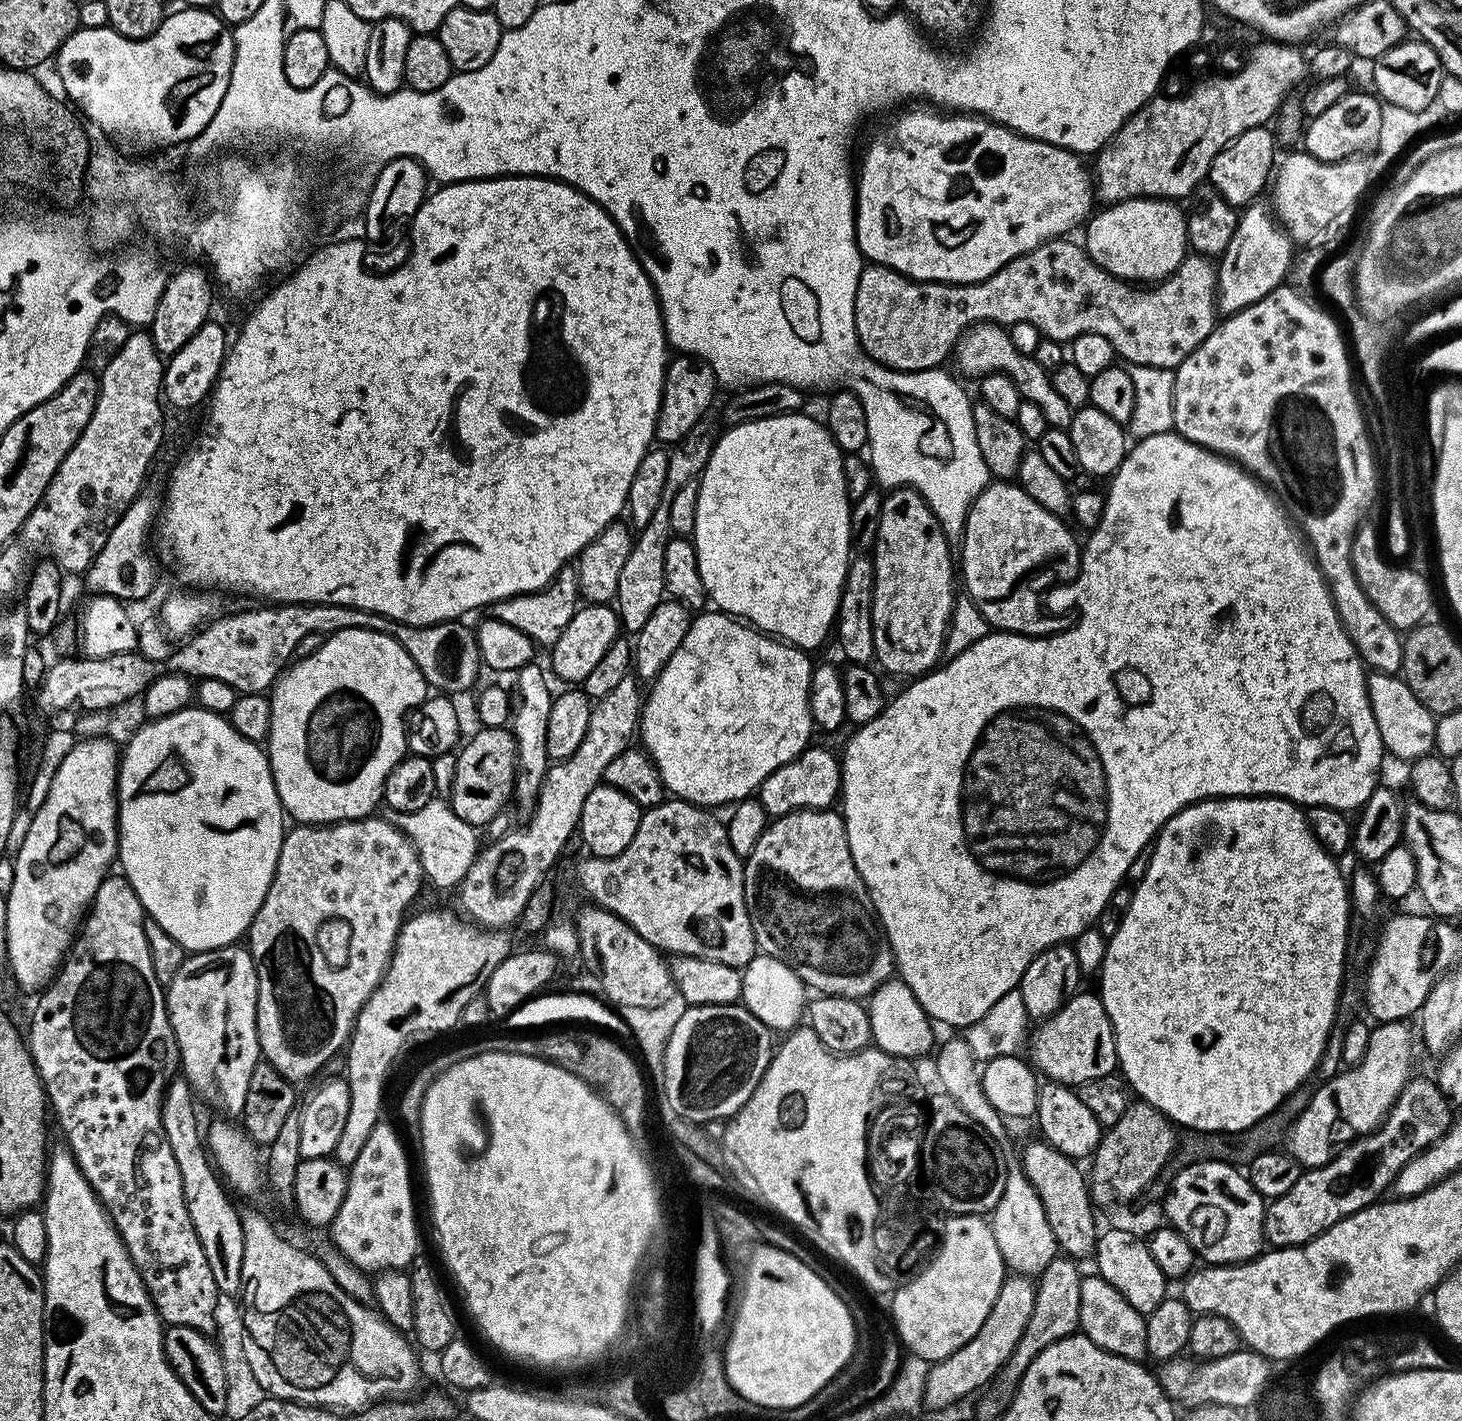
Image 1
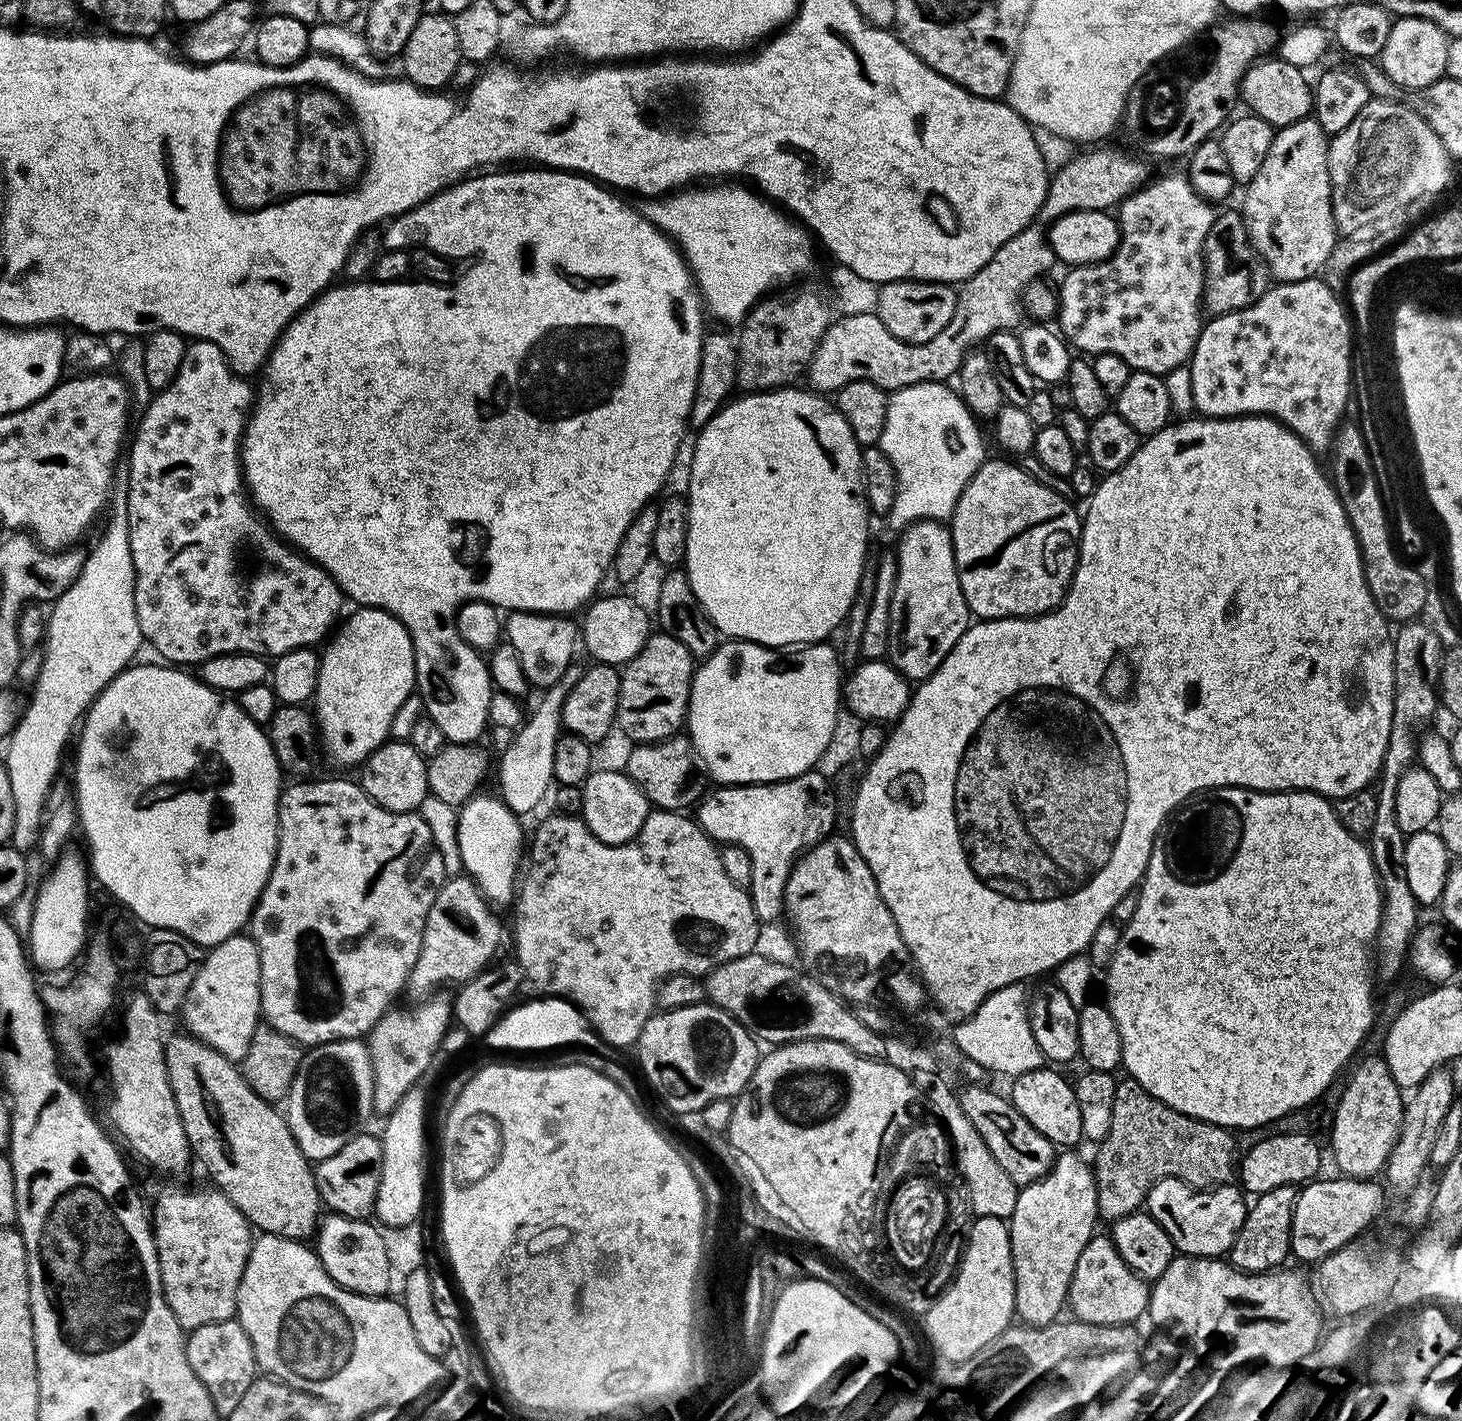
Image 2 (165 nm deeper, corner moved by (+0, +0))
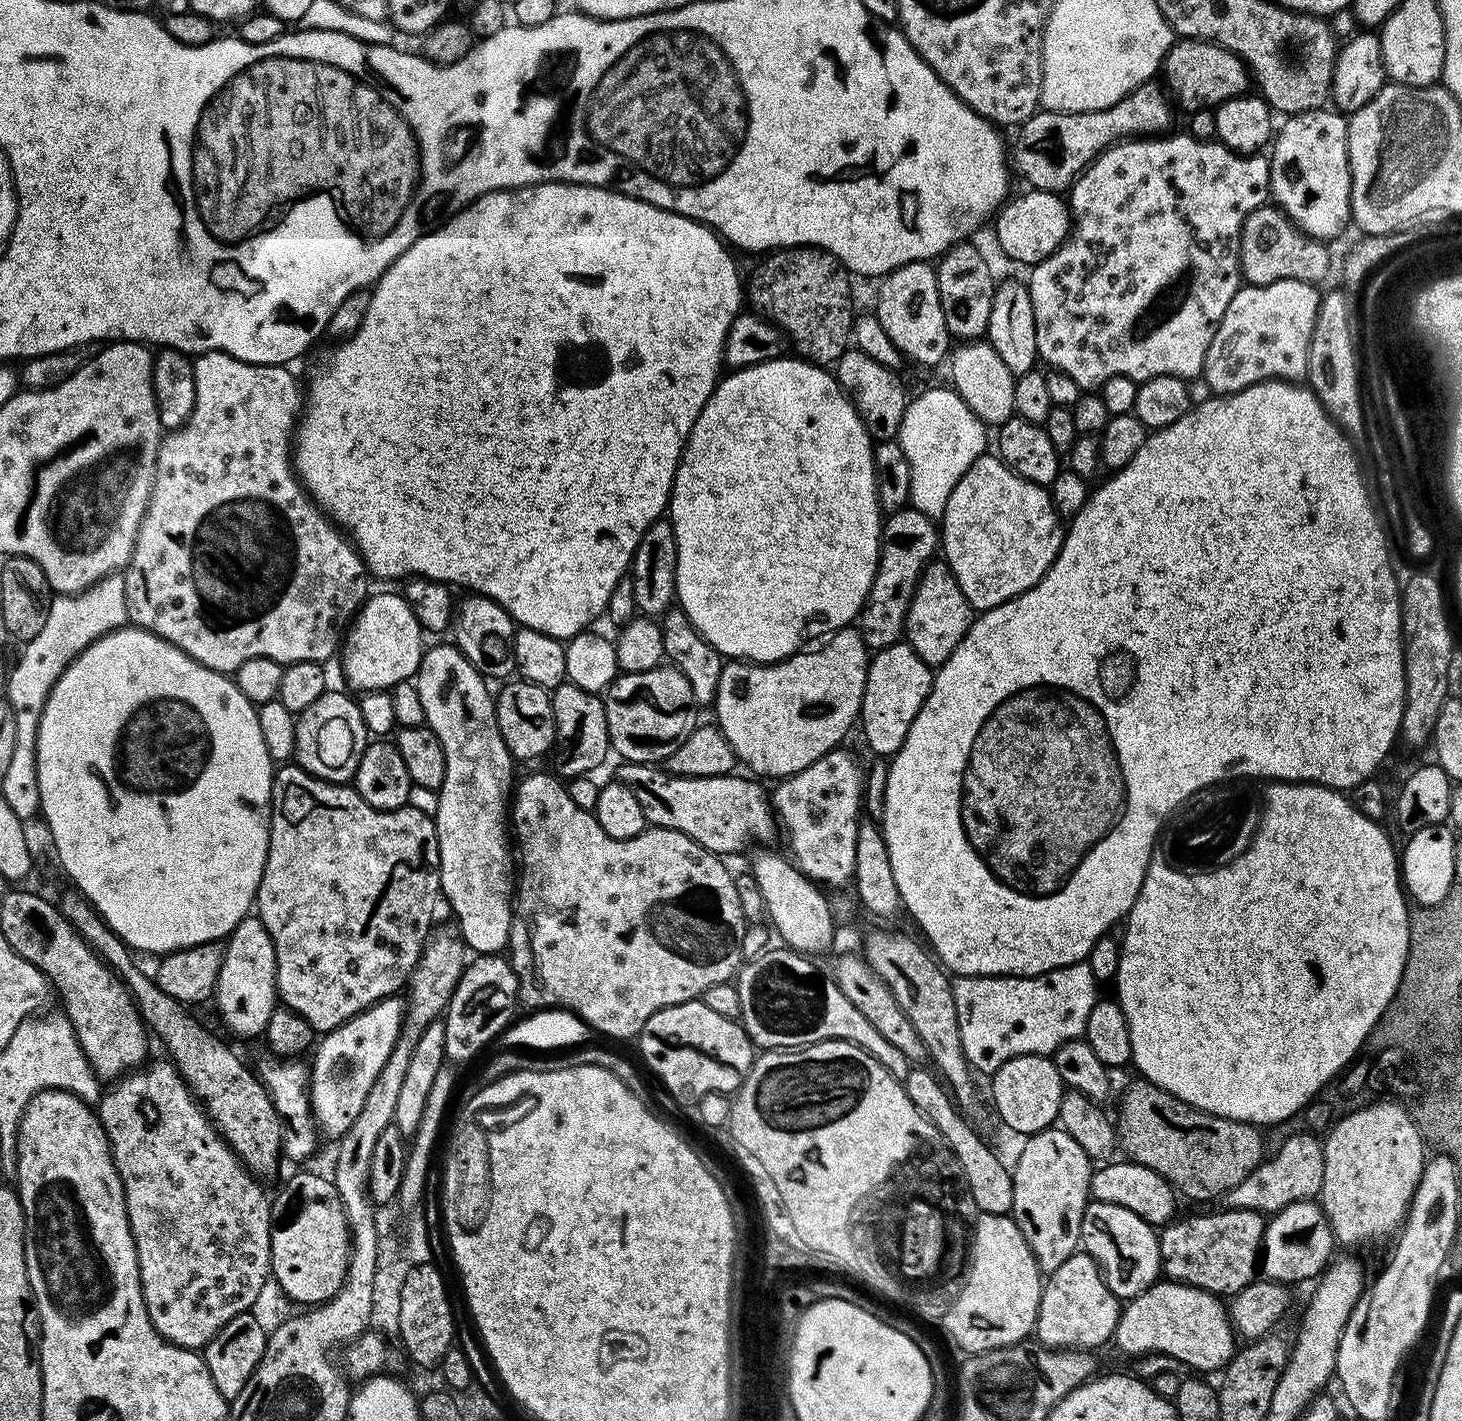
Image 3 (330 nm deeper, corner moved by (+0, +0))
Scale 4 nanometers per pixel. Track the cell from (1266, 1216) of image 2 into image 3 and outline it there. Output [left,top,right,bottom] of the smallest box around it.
[1159,1208,1266,1296]

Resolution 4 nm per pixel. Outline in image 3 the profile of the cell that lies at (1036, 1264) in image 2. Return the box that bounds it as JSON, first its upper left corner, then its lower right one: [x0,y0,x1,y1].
[1011,1126,1094,1274]

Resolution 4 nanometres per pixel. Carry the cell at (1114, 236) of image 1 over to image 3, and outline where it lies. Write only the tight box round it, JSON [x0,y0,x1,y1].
[995,190,1074,266]

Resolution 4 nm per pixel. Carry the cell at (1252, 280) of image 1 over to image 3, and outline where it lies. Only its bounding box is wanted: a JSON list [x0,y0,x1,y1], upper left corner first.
[1270,111,1352,242]

